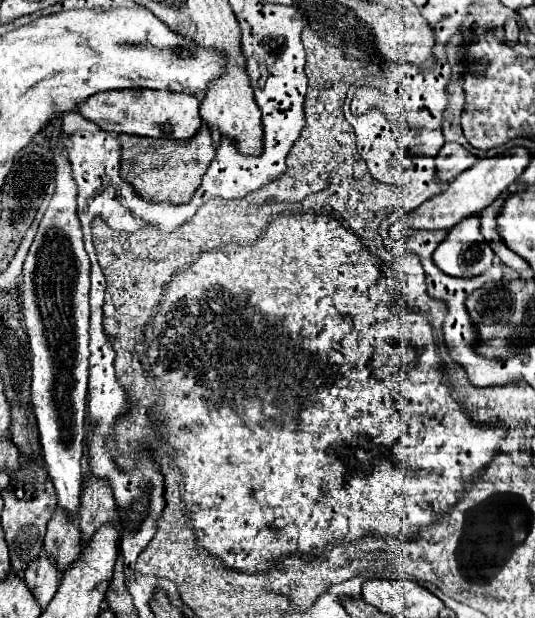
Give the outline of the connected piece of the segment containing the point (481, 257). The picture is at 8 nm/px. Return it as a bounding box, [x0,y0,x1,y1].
[433,216,495,278]

